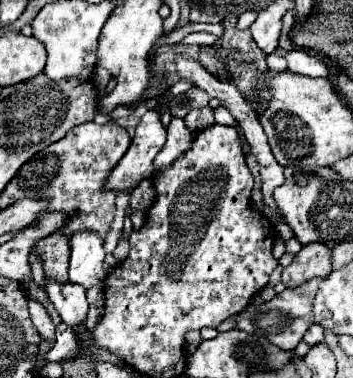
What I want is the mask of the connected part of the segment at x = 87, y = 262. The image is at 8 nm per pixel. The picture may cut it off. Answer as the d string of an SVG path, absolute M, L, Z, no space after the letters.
M78 232L70 240L72 256L70 256L70 282L80 284L84 288L100 286L106 278L102 268L104 262L104 240L94 232Z

